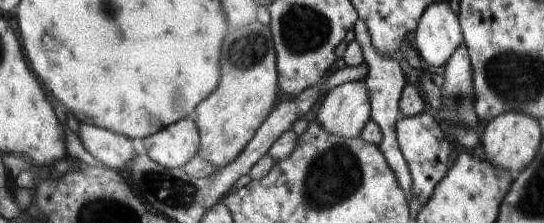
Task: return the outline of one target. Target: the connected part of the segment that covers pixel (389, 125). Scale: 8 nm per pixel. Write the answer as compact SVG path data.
M360 18L355 23L353 28L355 31L355 41L358 43L359 48L362 48L364 61L368 64L368 76L365 78L365 84L370 94L370 119L374 120L382 132L382 142L380 142L380 153L384 154L386 162L394 175L400 190L404 196L410 201L412 197L412 180L408 169L408 164L402 152L400 151L398 140L396 139L396 122L404 118L401 115L399 103L402 97L403 89L407 86L405 82L404 72L400 67L399 62L392 57L385 57L379 55L372 45L372 36L366 23Z

